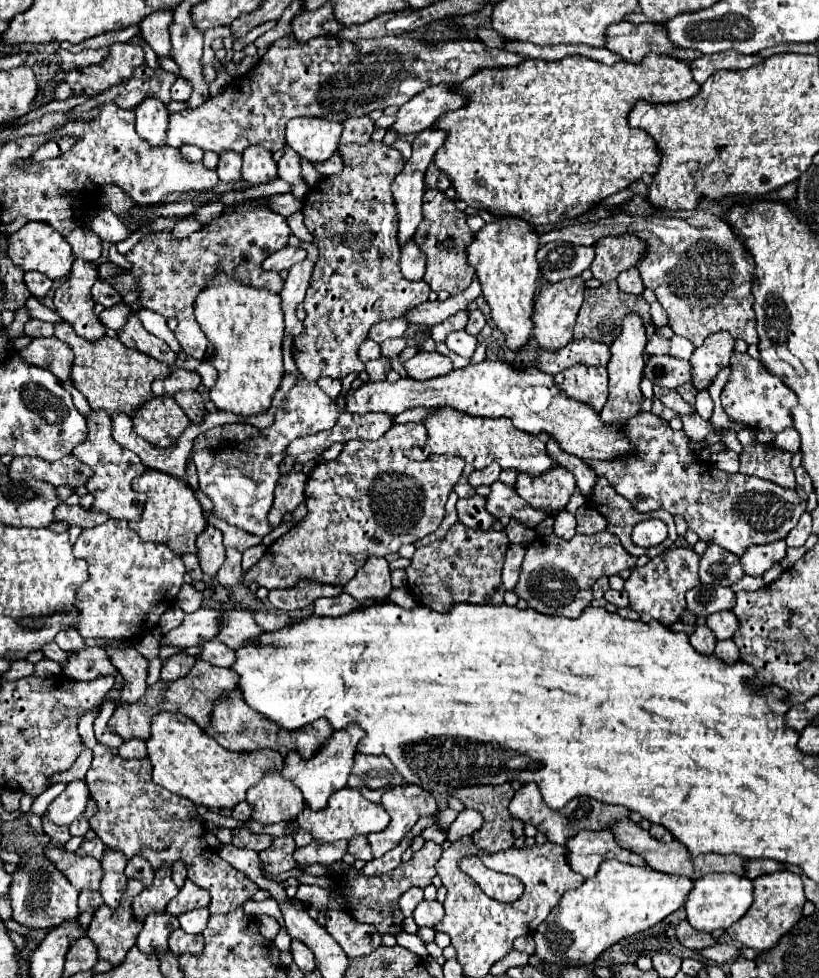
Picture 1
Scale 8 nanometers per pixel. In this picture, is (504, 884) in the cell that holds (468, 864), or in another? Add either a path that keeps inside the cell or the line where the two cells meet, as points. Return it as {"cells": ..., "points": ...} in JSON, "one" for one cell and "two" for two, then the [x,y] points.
{"cells":"one","points":[[486,875]]}

